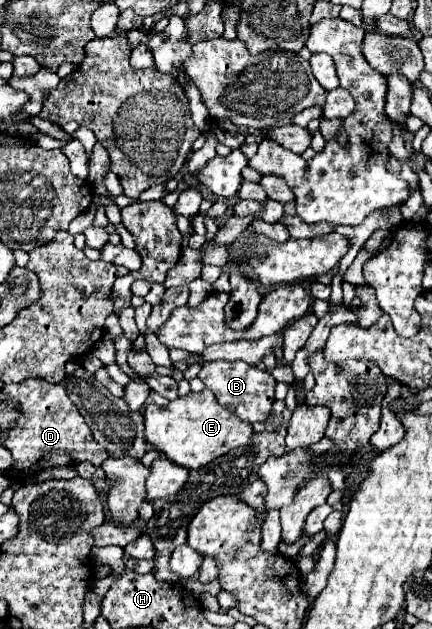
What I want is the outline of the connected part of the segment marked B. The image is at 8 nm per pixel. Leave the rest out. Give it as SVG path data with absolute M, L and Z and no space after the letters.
M212 361L202 365L202 371L198 377L216 395L218 403L232 409L242 421L256 423L268 417L274 403L274 387L276 387L276 379L268 371L260 371L258 367L252 367L244 361L236 361L236 363Z

